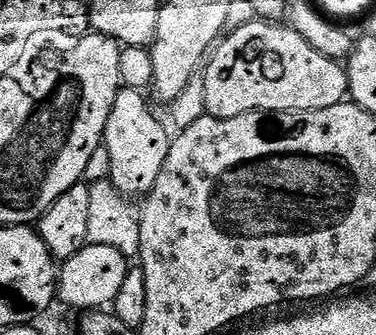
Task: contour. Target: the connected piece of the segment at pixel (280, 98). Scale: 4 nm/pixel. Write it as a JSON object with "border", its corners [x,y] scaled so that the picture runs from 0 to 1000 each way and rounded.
{"border":[[[745,63],[678,66],[633,84],[620,104],[598,101],[540,203],[556,343],[609,355],[668,331],[843,331],[878,325],[878,313],[899,313],[928,293],[926,215],[896,179],[846,158],[846,146],[771,75]]]}

